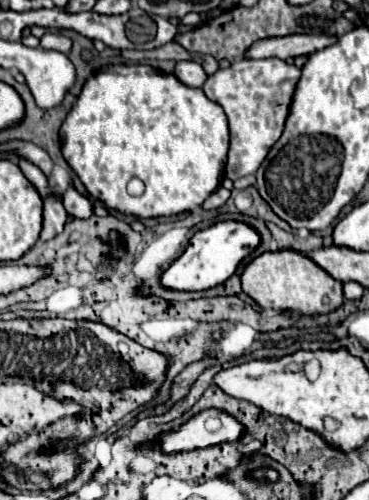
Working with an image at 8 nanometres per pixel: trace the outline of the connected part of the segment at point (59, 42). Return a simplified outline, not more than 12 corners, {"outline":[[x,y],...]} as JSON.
{"outline":[[45,33],[41,37],[43,49],[69,53],[73,41],[63,33]]}

